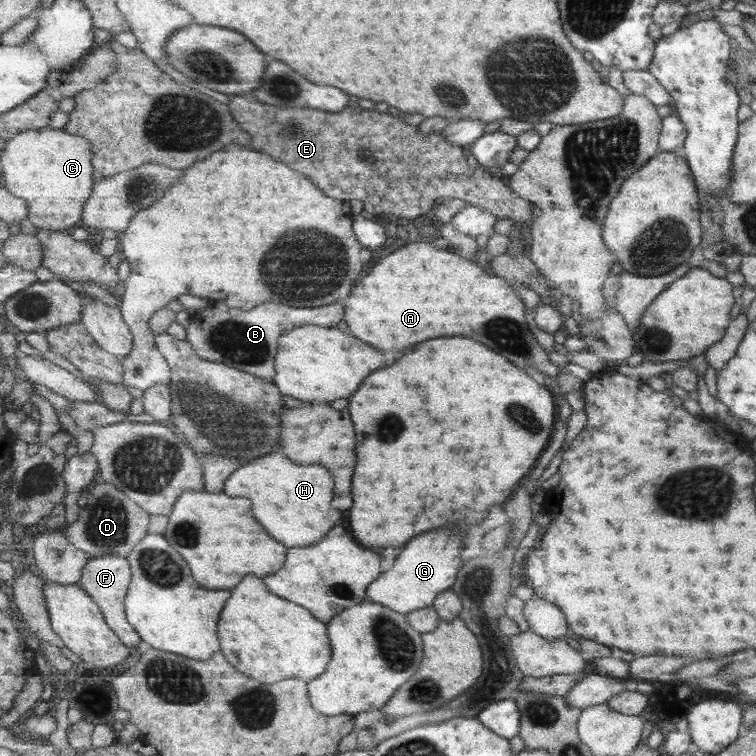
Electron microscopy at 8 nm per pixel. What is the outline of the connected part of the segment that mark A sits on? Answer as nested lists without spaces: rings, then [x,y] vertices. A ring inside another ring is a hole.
[[[412,242],[389,253],[355,286],[347,302],[345,322],[357,338],[383,352],[405,354],[411,346],[441,336],[475,338],[511,358],[515,366],[539,370],[551,383],[560,371],[529,330],[525,314],[523,300],[506,279],[487,274],[452,249]]]

